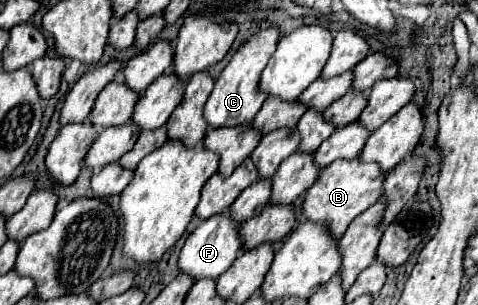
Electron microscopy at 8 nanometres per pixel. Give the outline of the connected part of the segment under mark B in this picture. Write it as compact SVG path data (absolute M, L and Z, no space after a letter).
M359 159L333 161L325 169L321 169L319 179L307 189L303 201L303 215L311 223L325 223L333 239L339 239L359 213L379 201L383 177L385 173L377 169L377 163L361 163Z

